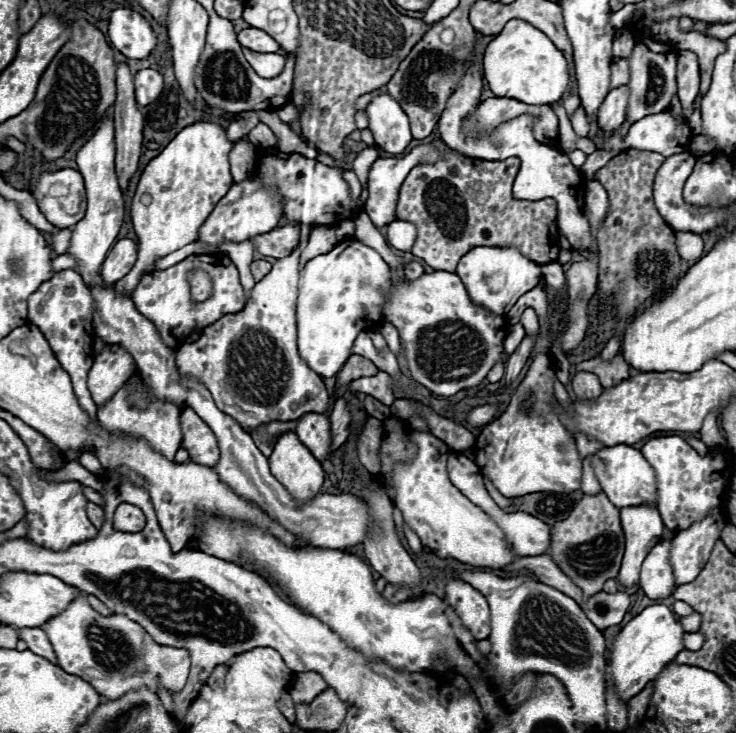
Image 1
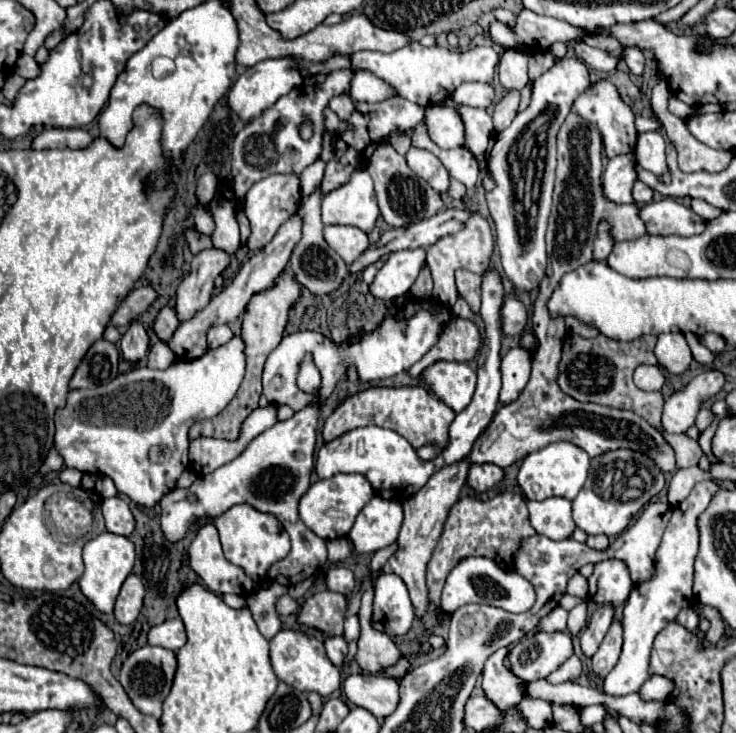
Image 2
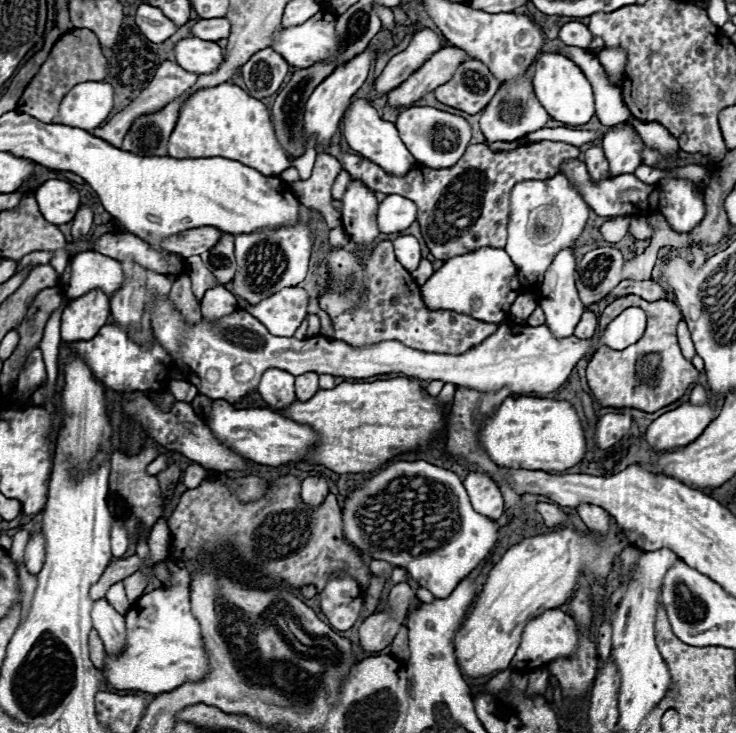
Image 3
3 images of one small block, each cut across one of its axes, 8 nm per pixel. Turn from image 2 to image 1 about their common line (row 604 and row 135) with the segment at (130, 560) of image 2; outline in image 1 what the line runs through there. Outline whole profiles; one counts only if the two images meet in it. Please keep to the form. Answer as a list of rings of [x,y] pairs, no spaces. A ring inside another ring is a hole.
[[[102,120],[98,132],[80,148],[76,162],[78,162],[78,172],[84,176],[88,208],[86,208],[86,216],[72,228],[72,238],[66,254],[76,258],[78,272],[84,278],[84,284],[90,288],[100,272],[100,266],[108,250],[116,242],[116,236],[124,222],[124,196],[118,186],[118,178],[114,170],[114,126],[110,120]]]

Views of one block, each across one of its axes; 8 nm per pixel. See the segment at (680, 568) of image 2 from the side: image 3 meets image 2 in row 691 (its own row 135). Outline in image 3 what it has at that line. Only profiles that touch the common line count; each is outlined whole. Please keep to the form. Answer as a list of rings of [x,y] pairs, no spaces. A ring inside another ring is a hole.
[[[630,122],[624,126],[610,128],[602,138],[602,148],[610,162],[610,176],[634,174],[634,170],[642,164],[642,140]]]

